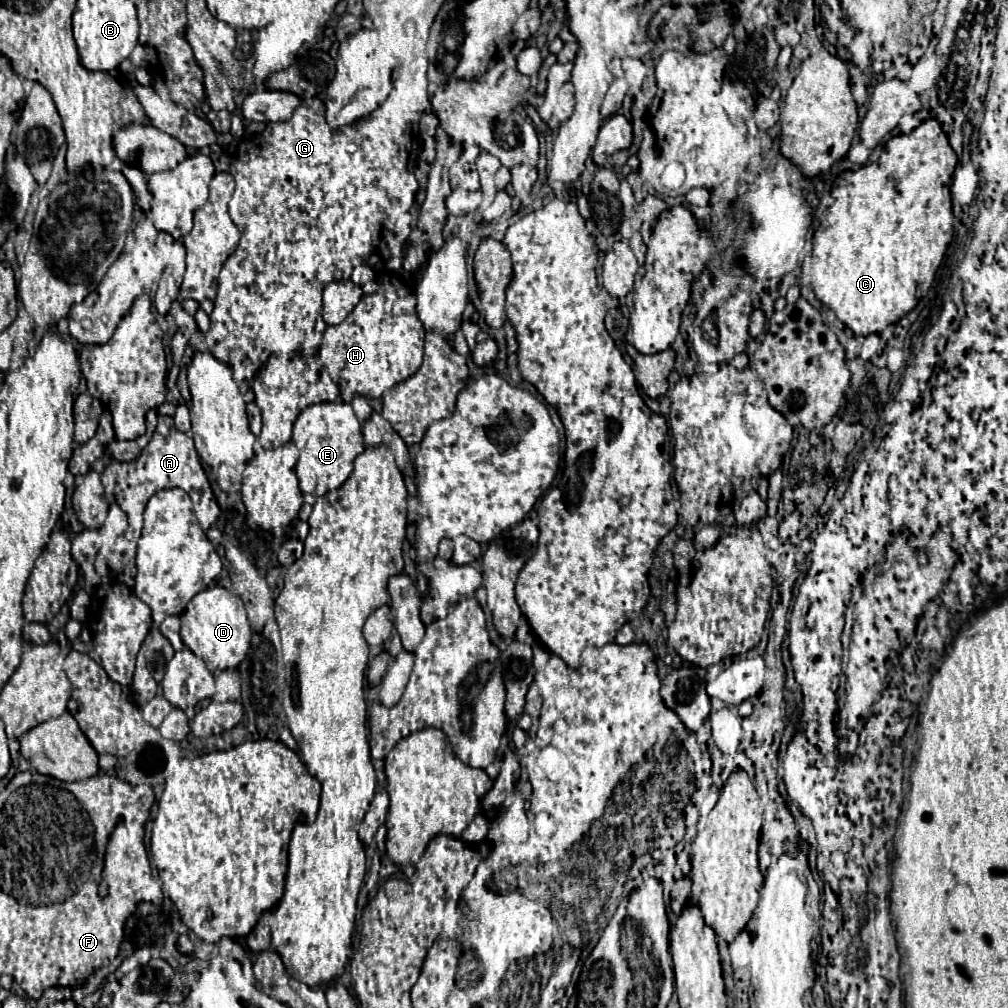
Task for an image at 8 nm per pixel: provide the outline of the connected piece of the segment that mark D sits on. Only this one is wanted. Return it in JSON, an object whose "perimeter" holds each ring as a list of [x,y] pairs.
{"perimeter":[[[218,585],[200,591],[188,601],[184,615],[180,617],[180,637],[196,657],[204,659],[210,671],[226,671],[238,667],[244,661],[250,641],[250,625],[246,619],[244,603]]]}

